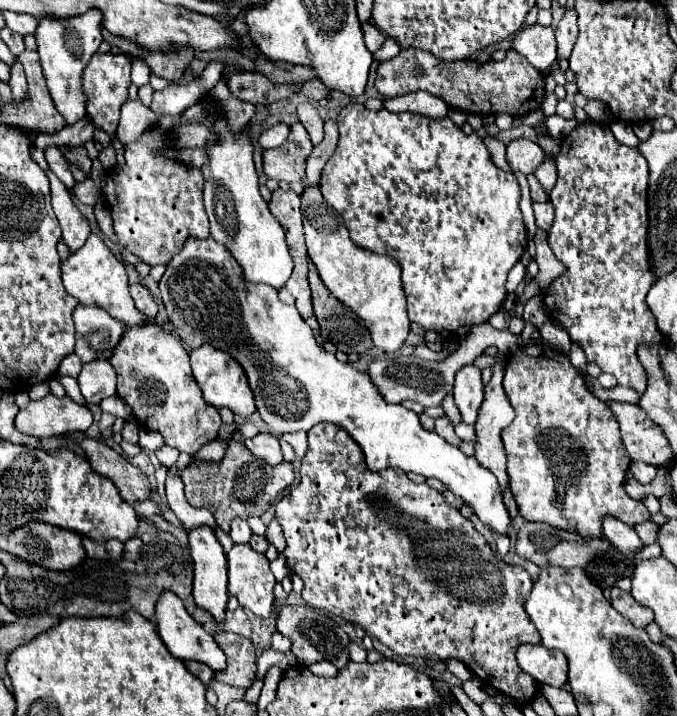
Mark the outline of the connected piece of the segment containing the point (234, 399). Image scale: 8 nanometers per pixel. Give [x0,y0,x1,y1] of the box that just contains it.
[191,345,255,417]

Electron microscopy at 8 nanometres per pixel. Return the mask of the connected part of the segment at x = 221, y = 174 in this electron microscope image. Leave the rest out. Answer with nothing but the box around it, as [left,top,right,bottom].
[199,91,293,289]

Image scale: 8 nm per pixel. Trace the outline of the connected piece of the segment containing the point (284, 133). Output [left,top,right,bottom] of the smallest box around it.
[259,123,291,149]

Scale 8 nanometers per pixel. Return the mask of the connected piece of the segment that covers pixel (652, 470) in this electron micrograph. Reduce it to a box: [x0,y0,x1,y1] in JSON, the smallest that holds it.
[631,463,657,485]

